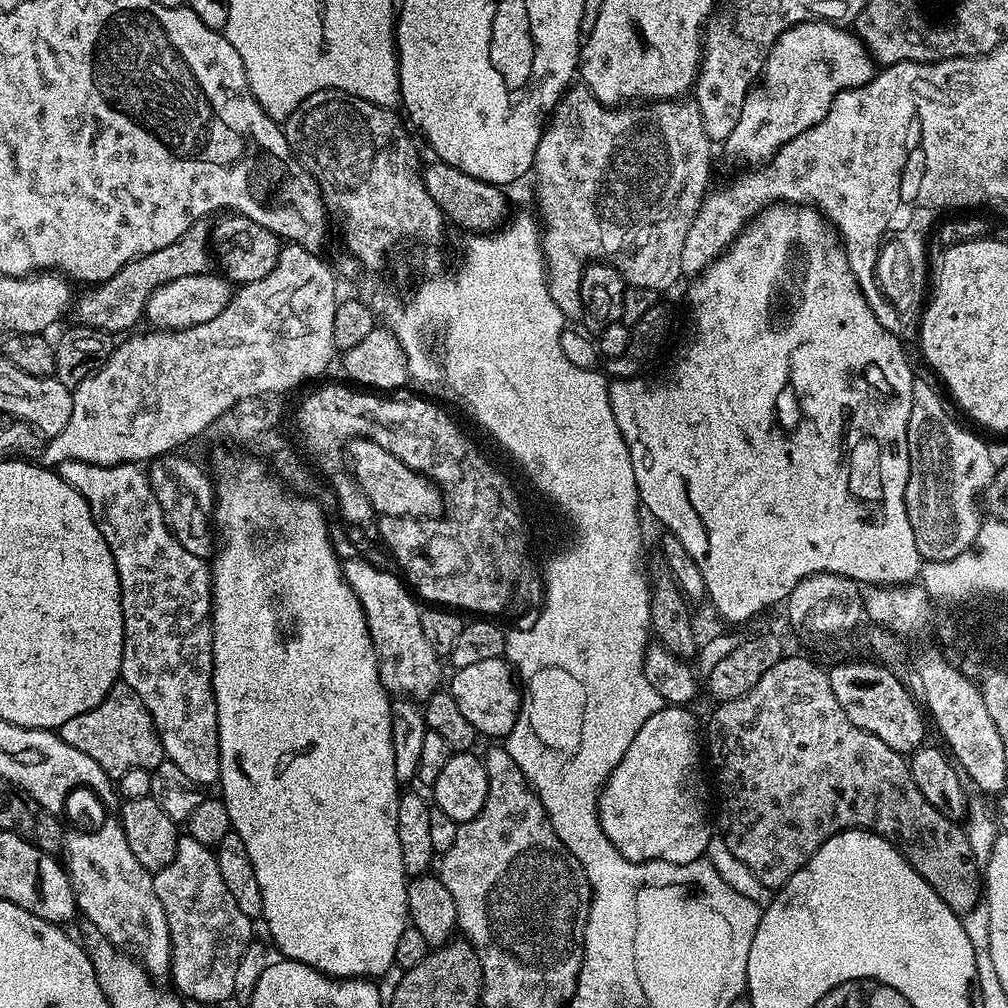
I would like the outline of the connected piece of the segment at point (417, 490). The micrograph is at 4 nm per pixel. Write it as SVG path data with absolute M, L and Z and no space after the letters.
M350 439L346 459L351 475L360 484L375 513L385 516L418 516L435 518L445 511L446 497L440 488L422 473L403 464L390 450L376 442Z

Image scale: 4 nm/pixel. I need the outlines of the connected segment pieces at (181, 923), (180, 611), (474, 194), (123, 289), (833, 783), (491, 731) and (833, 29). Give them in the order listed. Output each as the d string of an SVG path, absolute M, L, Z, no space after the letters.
M182 834L175 851L174 860L170 865L153 875L155 893L166 913L167 929L170 930L172 946L171 980L176 989L185 999L202 1004L218 1004L230 1000L234 995L235 973L238 963L248 945L253 941L253 919L244 914L238 907L238 902L231 897L230 890L222 880L221 870L215 851L194 837Z
M67 460L58 466L60 477L67 484L74 486L82 498L90 506L90 514L102 530L102 538L106 538L106 546L110 546L110 554L114 554L114 562L118 570L120 579L120 593L122 594L122 618L124 619L124 645L122 646L122 666L120 667L120 680L142 698L146 710L154 718L154 726L160 735L160 741L164 747L164 754L167 760L174 762L174 766L182 766L182 771L188 777L194 778L194 782L201 786L219 785L220 782L220 743L218 742L218 710L216 709L216 699L212 689L212 574L210 564L203 556L190 554L182 542L168 527L168 519L164 516L162 506L154 494L154 490L148 481L148 473L139 463L135 464L91 464L90 462L78 462L77 460Z
M432 158L422 168L424 185L430 193L430 198L444 212L445 221L465 228L468 234L487 234L504 227L509 219L508 200L504 197L505 189L498 184L487 184L473 176L467 176L462 170L450 166L446 162Z
M201 222L199 224L194 225L191 230L189 230L186 235L178 240L178 242L174 242L170 246L164 246L162 250L154 250L154 254L146 254L145 256L139 256L136 260L131 260L126 266L122 266L122 270L118 270L118 274L114 274L110 277L109 280L105 280L104 283L98 284L87 289L88 292L84 297L77 299L74 304L74 313L76 312L76 320L75 323L77 325L83 326L85 328L97 328L98 330L102 330L103 332L109 334L117 334L116 332L124 332L127 333L129 330L127 328L132 328L135 326L139 320L142 320L144 316L144 308L148 304L148 299L150 298L150 294L154 294L154 290L158 290L163 284L166 282L174 282L174 278L186 278L190 274L202 274L203 272L209 271L210 265L208 265L208 228L207 223Z
M785 655L774 666L770 666L770 670L766 670L766 674L762 674L762 678L748 691L747 696L737 700L726 700L716 706L712 712L712 721L708 724L708 736L706 732L706 756L710 764L710 759L712 759L712 764L716 767L714 796L715 799L716 796L720 799L719 835L723 836L730 854L745 864L751 879L753 881L756 879L762 887L779 890L819 850L822 842L826 842L839 832L848 832L851 828L863 828L866 832L873 832L889 840L908 859L910 866L914 866L914 870L918 870L918 874L922 874L922 878L926 878L928 885L938 894L938 898L942 898L942 902L946 902L946 906L950 906L950 910L963 914L974 910L977 904L981 903L982 868L979 863L976 865L977 857L970 850L970 842L966 838L963 827L952 817L947 816L944 812L939 812L924 797L922 790L918 790L914 778L910 778L908 760L901 753L886 746L886 742L882 742L882 738L874 738L874 734L854 726L854 722L850 722L850 718L846 718L846 710L842 710L834 690L830 687L828 672L825 669L820 669L814 661L807 660L804 656Z
M489 658L487 662L477 662L474 666L455 669L451 674L452 697L454 702L458 702L462 715L469 720L470 726L474 726L474 730L481 737L508 737L510 730L514 730L514 722L522 714L522 692L518 687L514 669L507 659Z
M807 20L804 24L795 24L794 27L788 28L773 42L762 73L766 78L766 84L749 91L744 97L742 114L734 130L730 130L730 134L722 142L726 155L733 156L744 164L752 164L748 166L763 165L776 155L776 151L783 144L789 144L791 140L798 138L798 134L822 122L837 94L872 80L878 71L877 65L864 41L856 35L855 31L848 29L847 32L844 28L847 27L837 26L826 20Z

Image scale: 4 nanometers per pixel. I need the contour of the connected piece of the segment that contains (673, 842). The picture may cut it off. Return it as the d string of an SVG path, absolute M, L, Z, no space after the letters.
M661 706L642 726L642 730L638 730L638 734L634 734L634 742L630 742L630 750L626 750L626 754L622 758L622 762L618 762L616 771L608 778L604 791L600 793L600 825L602 830L610 838L610 842L614 847L622 853L628 860L637 862L647 862L649 860L658 860L666 864L689 864L695 860L701 859L707 850L707 843L710 842L714 835L714 828L708 825L708 796L710 800L710 784L704 781L704 764L702 759L702 736L696 733L696 720L688 713L689 709L684 706Z

